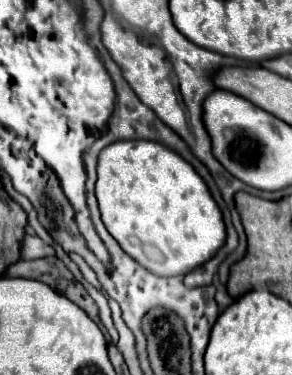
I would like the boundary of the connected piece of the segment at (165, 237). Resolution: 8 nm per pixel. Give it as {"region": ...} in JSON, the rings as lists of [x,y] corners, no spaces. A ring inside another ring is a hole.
{"region":[[[126,140],[112,142],[108,148],[104,148],[98,156],[96,198],[102,222],[106,230],[114,236],[114,240],[120,244],[120,248],[158,276],[188,274],[196,266],[210,260],[226,240],[226,228],[222,222],[220,208],[212,200],[204,180],[182,156],[176,156],[176,152],[164,148],[160,142]],[[161,258],[171,259],[170,264],[164,264]]]}

